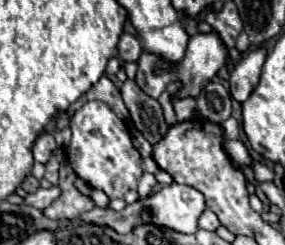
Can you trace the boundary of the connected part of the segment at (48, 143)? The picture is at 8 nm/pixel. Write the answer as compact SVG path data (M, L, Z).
M41 133L41 135L37 137L35 145L33 145L33 157L35 157L35 161L47 163L47 159L49 159L49 155L51 155L51 151L53 151L55 147L57 147L57 143L55 143L53 133Z

